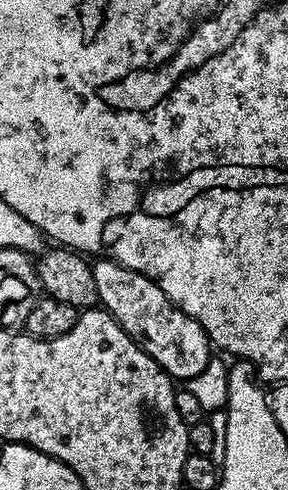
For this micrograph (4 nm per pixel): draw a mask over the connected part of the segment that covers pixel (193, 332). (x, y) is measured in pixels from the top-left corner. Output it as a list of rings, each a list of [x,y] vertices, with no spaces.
[[[99,259],[92,264],[93,283],[97,283],[97,295],[99,305],[106,309],[109,315],[145,351],[145,355],[152,357],[167,376],[179,383],[186,383],[210,363],[213,358],[213,346],[207,338],[207,332],[185,311],[177,308],[145,275],[141,275],[132,269],[126,269],[118,265],[116,261]]]

